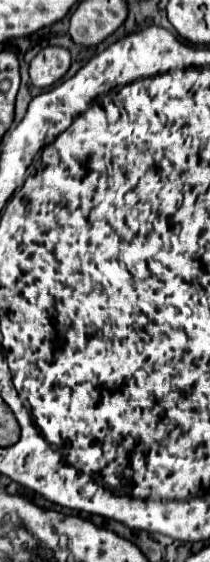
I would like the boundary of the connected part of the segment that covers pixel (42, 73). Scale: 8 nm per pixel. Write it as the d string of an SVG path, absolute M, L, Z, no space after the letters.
M48 46L38 52L30 64L30 80L38 88L56 84L70 68L70 52L66 48Z

